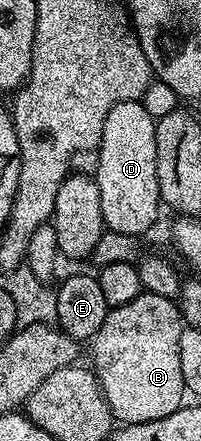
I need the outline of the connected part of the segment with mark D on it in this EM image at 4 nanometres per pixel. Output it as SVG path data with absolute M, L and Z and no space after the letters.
M139 101L113 105L109 117L105 117L105 129L97 148L99 164L93 170L93 178L101 193L101 213L106 230L143 237L159 215L155 120L145 113Z

